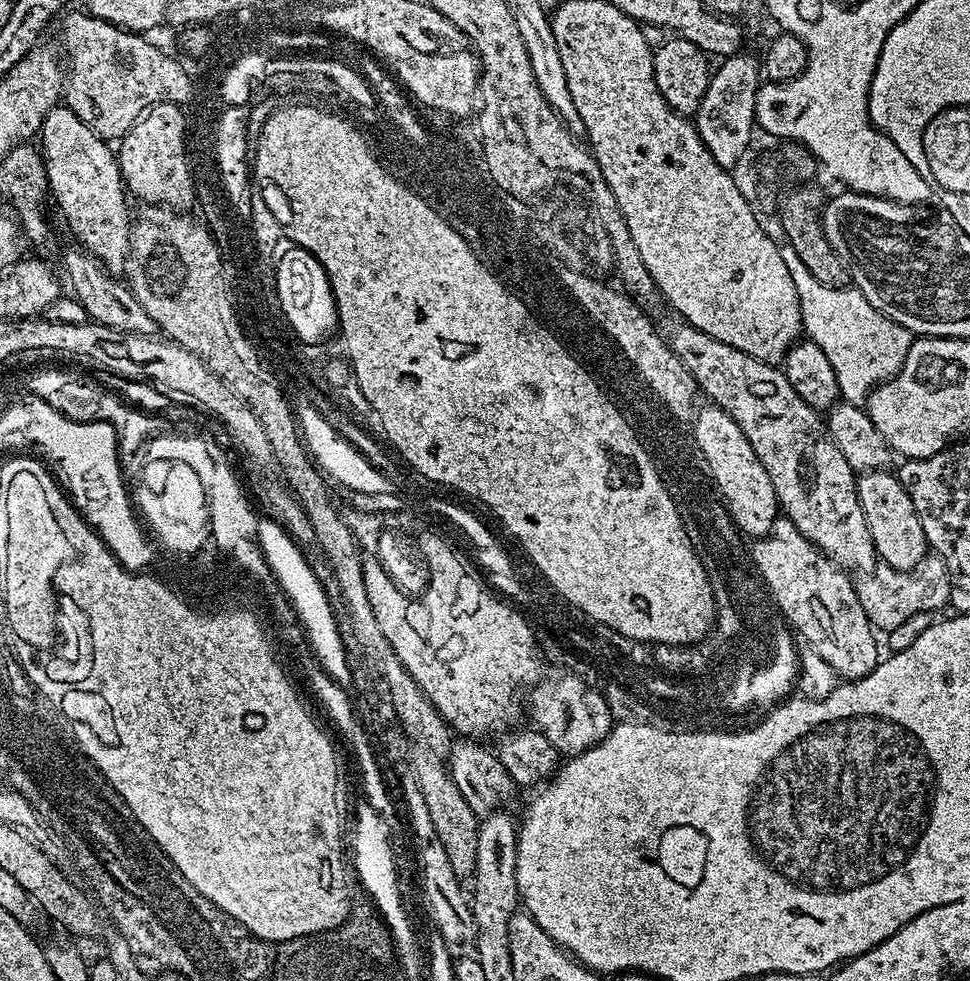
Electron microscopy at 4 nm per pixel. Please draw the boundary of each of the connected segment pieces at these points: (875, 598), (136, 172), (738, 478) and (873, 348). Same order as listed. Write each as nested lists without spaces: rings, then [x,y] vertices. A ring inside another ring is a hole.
[[[935,554],[925,556],[922,562],[918,562],[918,566],[908,572],[894,570],[883,562],[877,563],[871,572],[857,579],[855,585],[858,602],[862,602],[866,618],[872,623],[873,629],[884,634],[894,630],[914,614],[939,613],[939,608],[952,599],[952,579],[948,567],[943,558]]]
[[[155,104],[119,141],[120,174],[127,191],[148,206],[182,210],[189,201],[188,171],[184,153],[185,109],[179,104]]]
[[[701,407],[697,411],[690,433],[698,450],[705,455],[706,462],[712,470],[717,493],[722,497],[723,504],[728,509],[736,528],[745,537],[765,536],[778,518],[774,482],[770,482],[770,474],[766,474],[766,466],[758,462],[758,454],[754,454],[754,446],[750,446],[738,422],[734,422],[730,414],[726,414],[718,407],[707,407]]]
[[[787,242],[780,244],[779,254],[798,293],[805,335],[821,347],[830,366],[834,367],[841,399],[845,403],[863,405],[874,387],[891,380],[900,372],[912,345],[913,333],[882,315],[854,286],[824,287],[810,274],[802,258]]]

